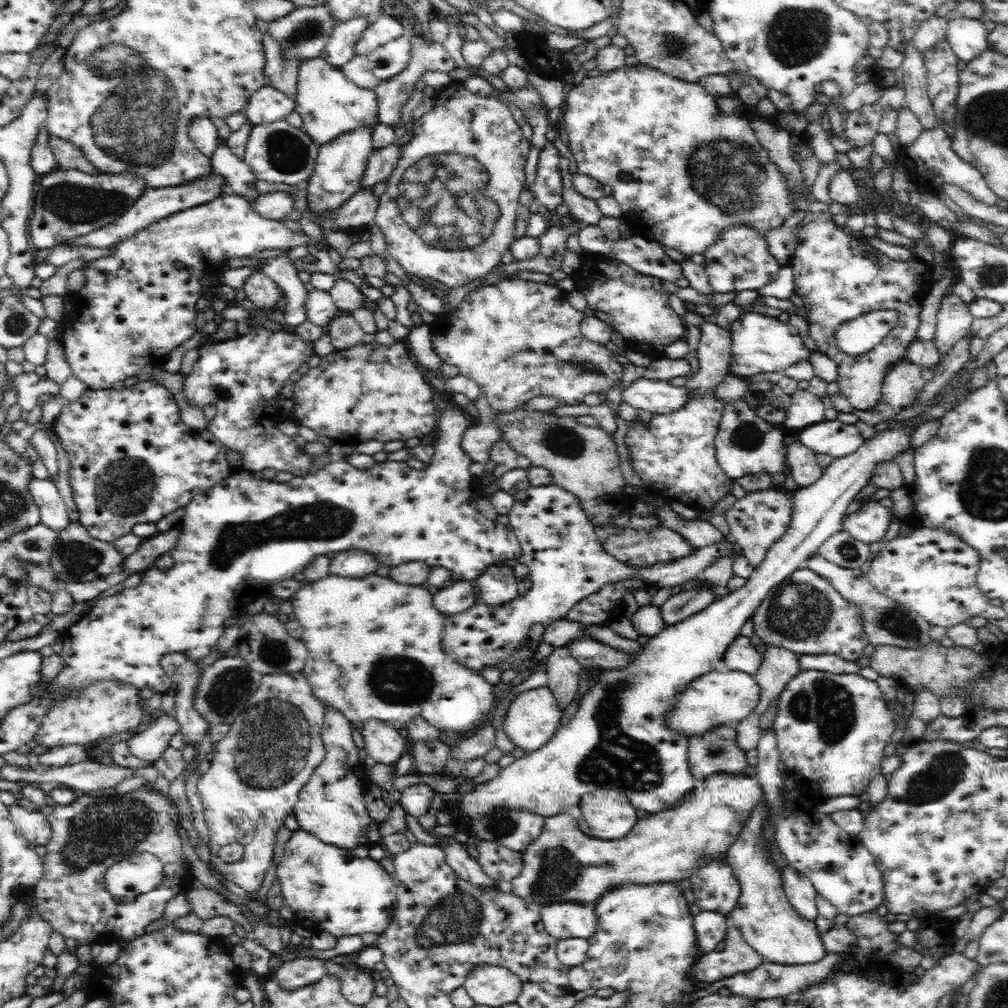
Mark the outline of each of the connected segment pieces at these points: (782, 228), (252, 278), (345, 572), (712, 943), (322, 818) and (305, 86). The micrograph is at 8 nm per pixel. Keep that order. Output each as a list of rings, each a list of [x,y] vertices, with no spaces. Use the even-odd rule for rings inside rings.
[[[795,210],[786,215],[786,218],[780,222],[776,228],[767,232],[766,241],[770,254],[778,259],[781,266],[788,266],[789,260],[797,245],[797,238],[794,231],[804,220],[808,212],[804,210]]]
[[[264,272],[250,274],[244,280],[242,290],[246,293],[246,299],[264,312],[272,312],[274,302],[282,296],[280,288]]]
[[[352,550],[339,553],[329,564],[330,574],[336,576],[363,577],[377,571],[379,568],[374,557],[364,551]]]
[[[700,911],[695,916],[696,947],[702,954],[716,951],[716,946],[726,938],[728,924],[725,914],[720,912]]]
[[[326,708],[320,736],[324,758],[300,790],[298,802],[292,808],[292,815],[300,825],[299,830],[344,850],[352,850],[360,844],[368,849],[377,846],[380,826],[366,809],[364,780],[368,780],[367,772],[360,761],[350,723],[339,712]]]
[[[317,58],[303,61],[297,82],[297,98],[294,110],[301,117],[303,131],[319,146],[324,146],[344,132],[358,128],[376,128],[378,99],[375,87],[358,87],[335,64]]]

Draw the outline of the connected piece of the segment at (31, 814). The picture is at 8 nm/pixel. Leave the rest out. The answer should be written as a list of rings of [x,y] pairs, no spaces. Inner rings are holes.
[[[17,804],[8,806],[8,815],[16,834],[24,837],[30,844],[44,846],[51,837],[48,820],[37,811],[21,808]]]

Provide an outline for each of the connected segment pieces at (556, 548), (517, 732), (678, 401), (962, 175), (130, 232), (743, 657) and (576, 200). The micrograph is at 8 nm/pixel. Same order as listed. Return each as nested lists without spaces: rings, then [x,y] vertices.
[[[550,484],[510,491],[509,495],[513,503],[507,516],[522,548],[520,562],[528,566],[531,574],[530,588],[514,600],[496,606],[478,601],[463,611],[444,615],[441,622],[439,645],[443,653],[462,668],[480,675],[488,666],[500,668],[502,664],[510,664],[512,656],[522,648],[522,642],[528,640],[534,624],[546,627],[564,619],[576,603],[606,584],[642,580],[659,588],[682,585],[698,577],[714,557],[730,557],[732,550],[736,549],[734,543],[723,539],[718,545],[702,548],[693,556],[634,567],[604,551],[594,527],[579,507],[580,502],[563,488]]]
[[[548,687],[524,690],[516,694],[508,704],[508,710],[502,720],[503,731],[514,747],[530,753],[542,748],[554,736],[561,726],[559,720],[562,713]]]
[[[638,378],[621,397],[628,406],[642,412],[648,412],[652,417],[675,414],[693,402],[694,391],[683,386],[672,385],[666,380],[646,380]]]
[[[938,125],[932,128],[923,128],[922,132],[915,136],[912,144],[897,145],[896,162],[899,168],[903,168],[909,179],[917,189],[925,188],[928,193],[936,194],[943,192],[946,184],[956,185],[960,190],[968,192],[972,198],[982,201],[987,205],[994,206],[998,197],[988,188],[980,171],[963,162],[953,153],[951,137]]]
[[[210,174],[204,176],[196,182],[184,184],[184,186],[176,186],[176,188],[157,188],[157,189],[144,189],[143,193],[137,198],[136,201],[124,211],[122,216],[119,216],[111,223],[105,224],[103,227],[96,228],[96,230],[81,234],[78,236],[71,236],[59,243],[59,246],[67,246],[67,248],[80,248],[80,246],[87,246],[88,248],[110,248],[118,242],[124,242],[132,236],[136,236],[140,230],[148,228],[150,224],[158,222],[160,219],[166,218],[176,212],[180,212],[207,202],[214,200],[219,195],[218,190],[220,186],[224,185],[226,188],[225,180],[217,174]]]
[[[738,636],[726,650],[722,667],[726,670],[742,671],[754,676],[761,663],[761,648],[753,638]]]
[[[559,158],[559,174],[562,181],[562,200],[561,202],[576,216],[576,220],[583,225],[596,226],[602,218],[600,209],[596,206],[596,201],[592,198],[582,196],[572,182],[572,173],[568,169],[568,158]]]

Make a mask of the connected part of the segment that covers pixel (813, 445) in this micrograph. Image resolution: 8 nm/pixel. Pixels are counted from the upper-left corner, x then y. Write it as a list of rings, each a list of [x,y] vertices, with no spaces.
[[[825,420],[803,428],[797,441],[814,454],[824,454],[840,458],[852,454],[864,444],[859,430],[854,425],[846,425],[840,420]]]

